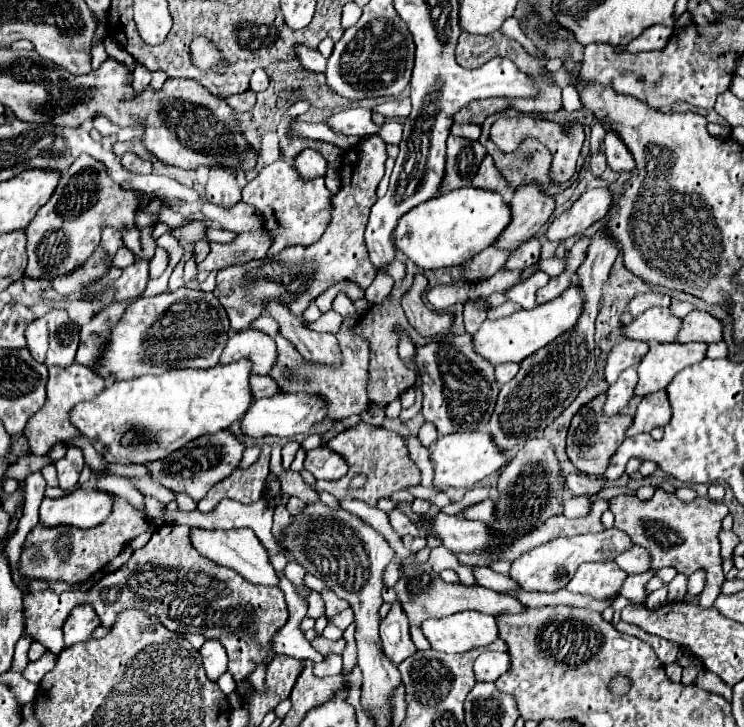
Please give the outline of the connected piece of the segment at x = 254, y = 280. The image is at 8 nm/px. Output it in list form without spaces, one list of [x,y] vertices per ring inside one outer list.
[[[370,136],[360,140],[354,148],[342,154],[342,186],[332,196],[332,220],[318,242],[310,246],[288,246],[276,256],[266,256],[262,260],[252,260],[244,266],[230,266],[218,272],[214,294],[226,308],[234,330],[248,328],[252,320],[260,318],[260,314],[264,312],[260,306],[260,298],[282,298],[282,294],[290,294],[290,302],[286,302],[286,306],[290,306],[296,316],[302,316],[306,306],[310,306],[332,284],[348,280],[358,284],[362,290],[372,284],[376,270],[372,270],[368,262],[364,230],[368,224],[370,208],[378,200],[376,188],[384,176],[384,162],[386,144],[380,142],[380,138]]]

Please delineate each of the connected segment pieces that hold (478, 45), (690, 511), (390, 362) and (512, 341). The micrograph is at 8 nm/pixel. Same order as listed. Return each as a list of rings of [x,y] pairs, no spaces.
[[[492,32],[488,36],[472,36],[460,34],[456,44],[456,62],[464,68],[478,68],[488,60],[502,56],[512,60],[524,74],[537,76],[544,74],[546,68],[540,64],[538,58],[530,56],[516,40],[504,36],[502,32]]]
[[[656,490],[656,494],[648,502],[640,502],[636,496],[618,496],[610,500],[610,510],[616,518],[614,528],[626,532],[634,544],[640,544],[648,550],[652,570],[672,566],[684,576],[690,576],[696,570],[704,570],[706,584],[700,592],[700,605],[704,608],[713,606],[718,594],[722,592],[724,582],[720,542],[716,542],[722,520],[724,516],[728,516],[728,508],[722,502],[712,502],[708,498],[682,502],[674,494]]]
[[[404,278],[402,282],[396,282],[392,292],[384,298],[382,304],[374,304],[364,316],[360,316],[360,322],[354,328],[354,334],[362,336],[364,340],[368,340],[370,344],[370,362],[368,362],[368,400],[370,404],[376,406],[388,406],[392,400],[396,400],[404,390],[408,390],[414,382],[416,382],[416,374],[410,372],[400,356],[398,356],[398,336],[394,332],[396,326],[404,328],[406,332],[410,332],[410,338],[414,342],[414,346],[424,346],[424,336],[420,336],[406,320],[404,310],[400,306],[400,298],[402,294],[406,294],[406,290],[410,290],[410,280]]]
[[[570,286],[560,298],[536,306],[532,310],[518,310],[510,314],[508,318],[500,320],[484,320],[478,332],[472,336],[474,352],[488,360],[492,366],[504,364],[504,362],[522,362],[536,350],[544,348],[548,342],[564,334],[564,330],[570,330],[572,324],[576,324],[576,318],[580,316],[582,310],[582,298],[580,298],[580,288]]]

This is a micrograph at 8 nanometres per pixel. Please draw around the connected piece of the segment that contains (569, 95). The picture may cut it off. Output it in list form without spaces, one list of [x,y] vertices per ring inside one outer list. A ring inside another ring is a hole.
[[[569,85],[562,89],[563,107],[568,112],[573,112],[575,109],[583,109],[583,104],[580,102],[576,89]]]

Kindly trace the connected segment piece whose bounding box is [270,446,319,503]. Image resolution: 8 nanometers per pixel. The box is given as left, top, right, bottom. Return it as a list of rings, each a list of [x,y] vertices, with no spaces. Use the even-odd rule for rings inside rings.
[[[272,446],[272,460],[270,460],[270,472],[274,472],[280,480],[281,490],[290,496],[296,496],[305,503],[318,500],[318,494],[310,488],[299,473],[287,471],[282,467],[282,454],[280,446]]]

